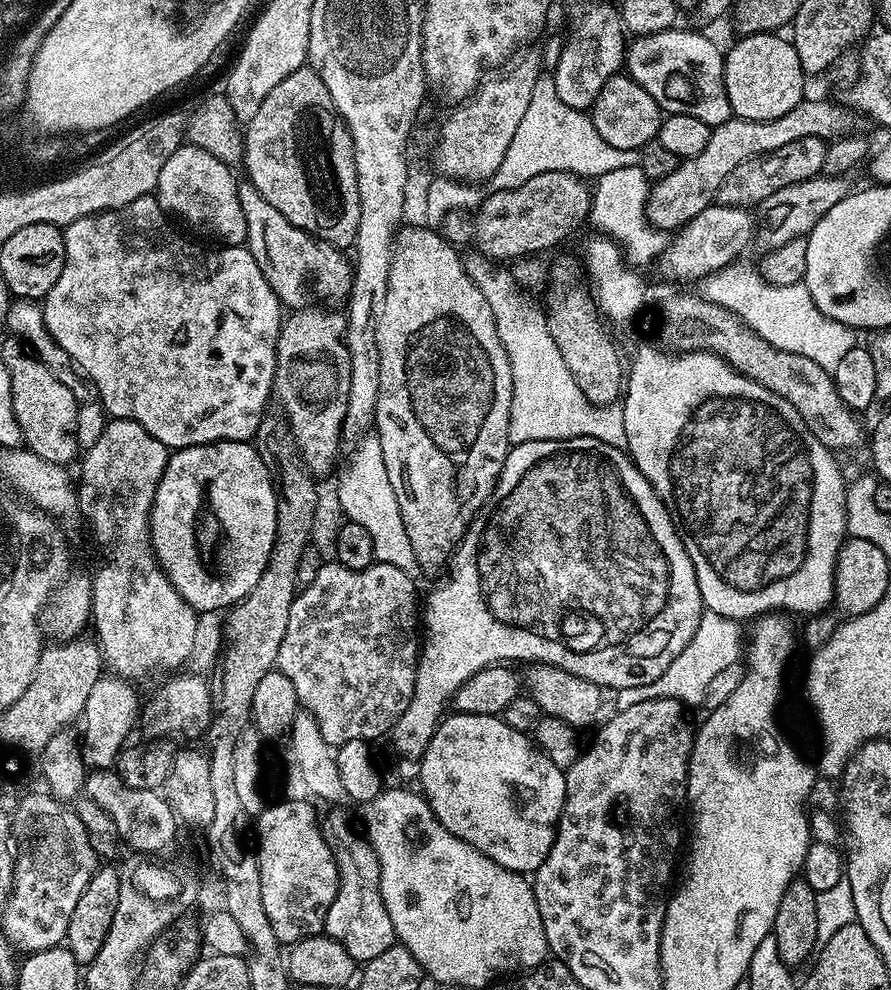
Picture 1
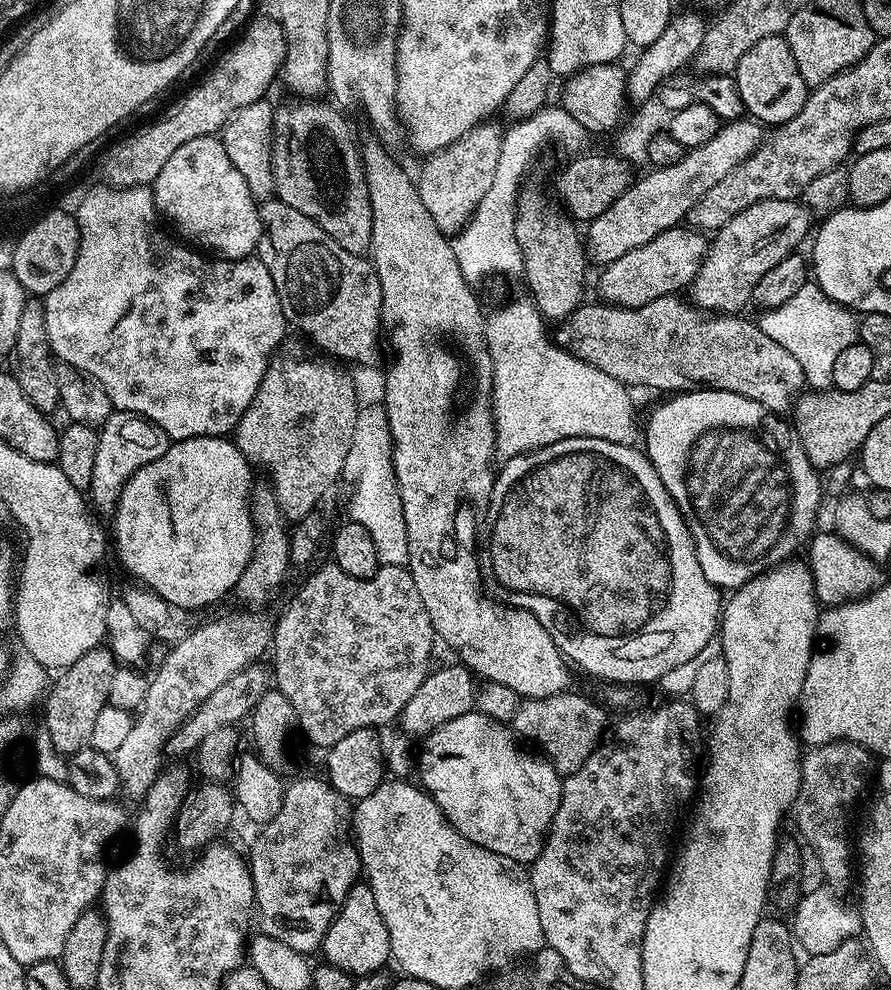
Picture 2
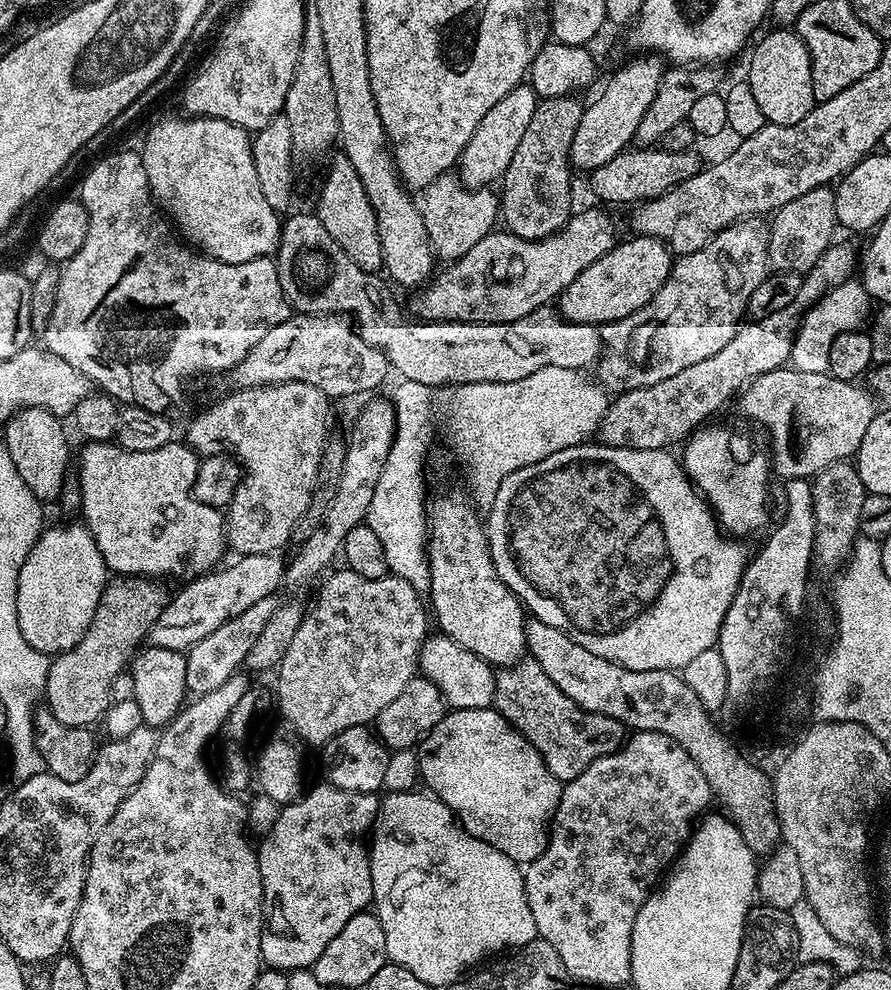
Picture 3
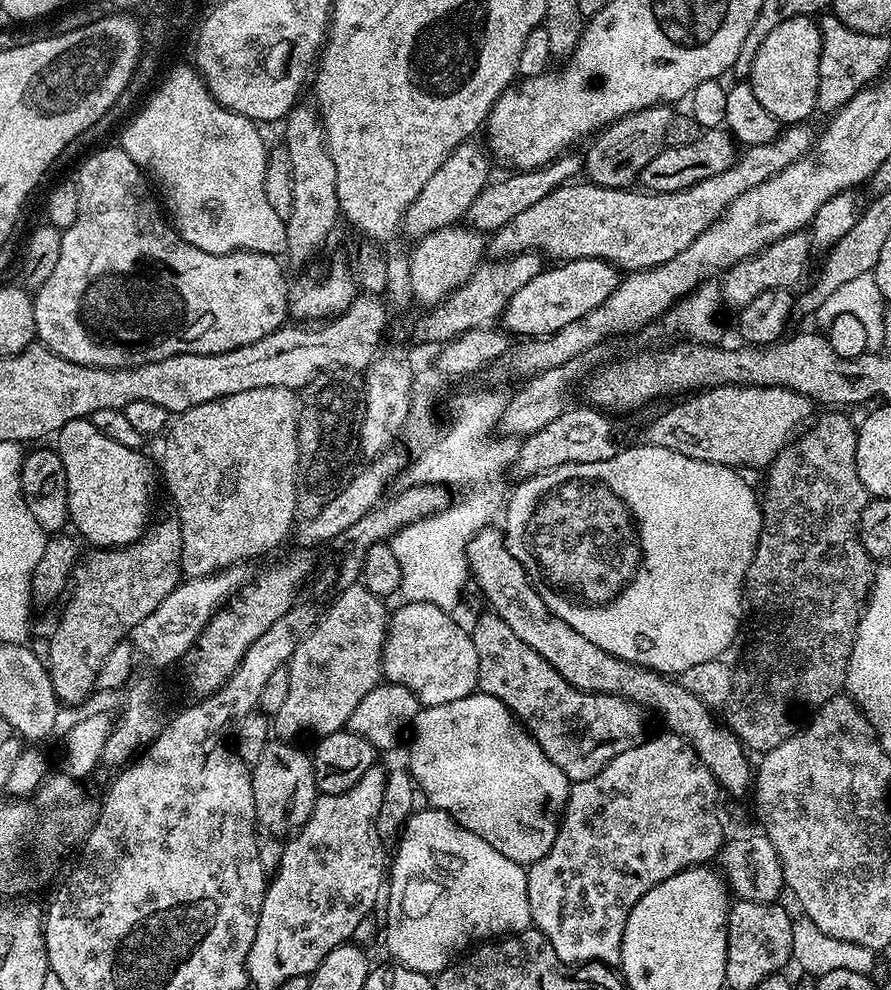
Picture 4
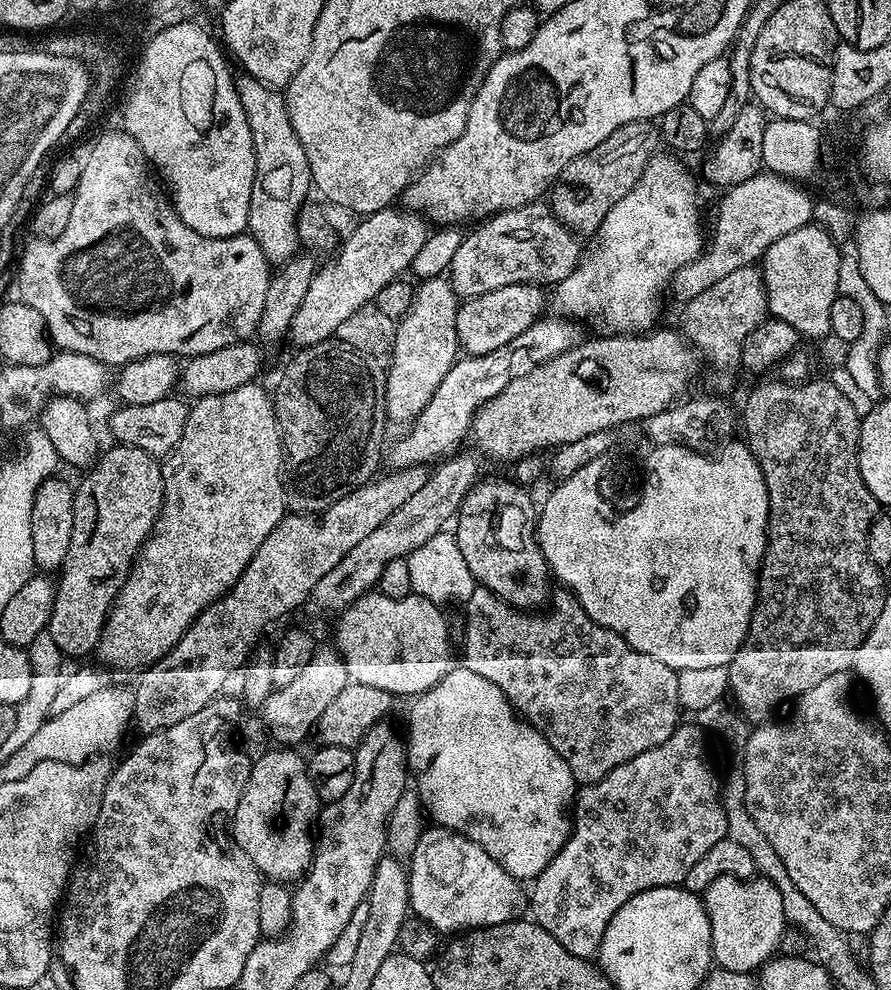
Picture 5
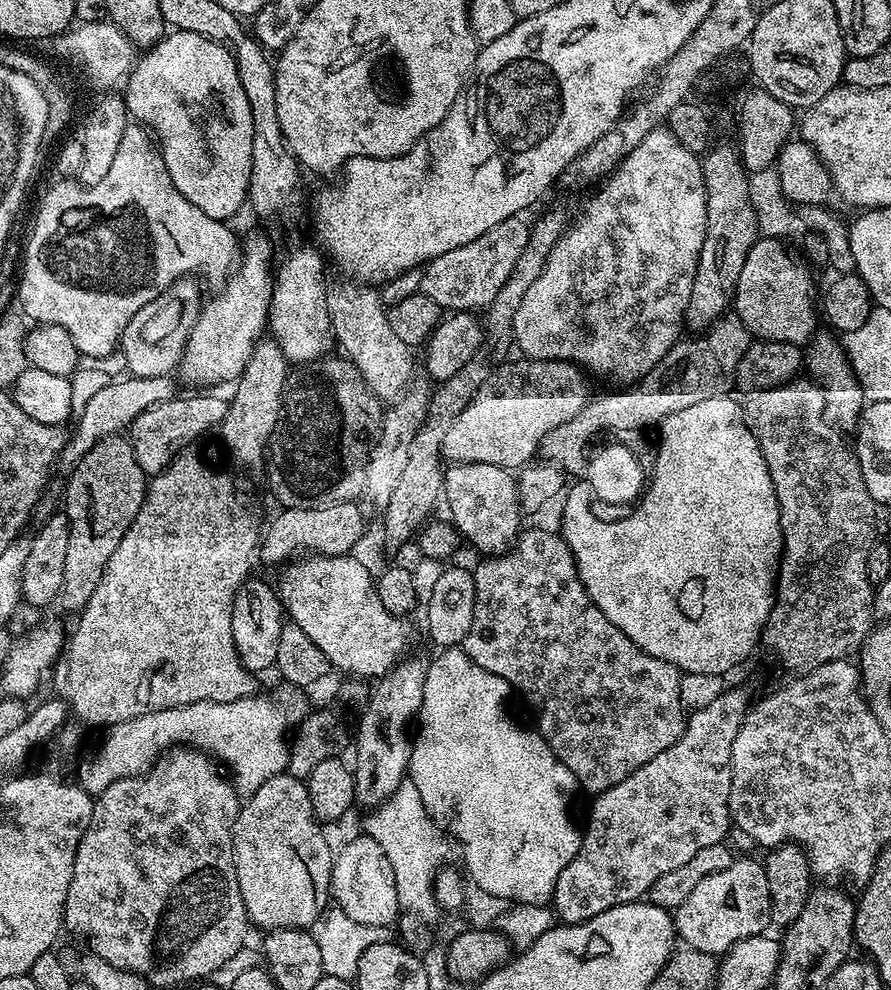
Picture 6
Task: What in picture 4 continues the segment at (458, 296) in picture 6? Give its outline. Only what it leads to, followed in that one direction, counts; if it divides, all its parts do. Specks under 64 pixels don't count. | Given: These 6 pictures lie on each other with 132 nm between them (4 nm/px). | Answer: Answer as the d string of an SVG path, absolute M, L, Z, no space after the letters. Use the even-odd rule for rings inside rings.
M801 122L799 124L794 124L788 127L785 127L783 131L781 131L779 136L776 136L770 142L766 142L765 144L753 144L751 146L745 147L743 151L737 155L736 162L731 164L729 168L726 170L722 170L722 174L714 174L714 178L702 178L702 182L698 182L694 186L690 186L689 188L683 188L682 190L678 190L677 192L649 192L647 190L639 190L640 192L632 192L636 190L629 190L628 188L603 188L602 186L598 186L597 184L591 182L583 182L584 184L580 184L581 182L569 182L566 184L560 185L560 187L555 188L553 192L548 195L546 198L542 198L539 202L534 202L534 206L530 206L527 210L522 210L522 214L518 214L518 218L510 218L510 222L506 222L506 226L502 226L499 228L497 232L491 233L490 239L487 241L486 248L489 253L493 257L496 258L503 258L506 256L517 256L520 252L539 252L543 254L545 257L553 256L553 261L556 262L563 262L566 260L581 260L582 258L594 258L595 260L605 260L607 264L615 264L617 269L620 270L627 270L628 272L639 272L641 268L653 268L654 266L658 266L662 262L668 262L670 258L674 258L674 254L682 254L682 250L686 250L686 246L690 246L690 242L694 242L694 238L698 238L698 234L702 234L702 230L706 230L715 220L722 215L724 211L730 206L730 202L734 202L734 198L739 198L742 194L746 194L746 190L754 190L754 186L758 186L758 182L766 182L766 178L770 178L774 174L778 174L782 170L786 170L786 166L790 166L794 162L798 162L800 159L803 158L807 154L807 152L812 149L813 144L816 143L817 133L815 131L811 132L808 129L809 125L807 123Z

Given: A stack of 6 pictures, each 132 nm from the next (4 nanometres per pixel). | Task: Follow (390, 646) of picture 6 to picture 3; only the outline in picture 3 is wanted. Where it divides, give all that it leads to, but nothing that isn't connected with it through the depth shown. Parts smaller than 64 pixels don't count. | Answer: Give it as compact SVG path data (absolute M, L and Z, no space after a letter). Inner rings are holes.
M432 634L425 639L424 645L420 648L418 668L423 679L432 680L434 686L438 686L449 709L493 707L492 699L496 685L493 665L478 658L478 654L458 646L458 642L454 642L449 636Z

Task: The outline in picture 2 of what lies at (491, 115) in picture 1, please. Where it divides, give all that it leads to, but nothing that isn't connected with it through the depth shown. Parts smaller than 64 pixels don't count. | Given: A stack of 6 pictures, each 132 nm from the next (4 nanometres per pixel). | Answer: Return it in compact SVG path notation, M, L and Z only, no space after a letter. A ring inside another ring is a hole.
M492 123L474 126L441 152L431 153L420 168L416 188L420 192L422 206L426 206L430 218L434 218L434 222L446 234L459 232L471 220L478 202L486 198L486 190L490 190L490 185L494 183L494 174L498 174L504 132Z

